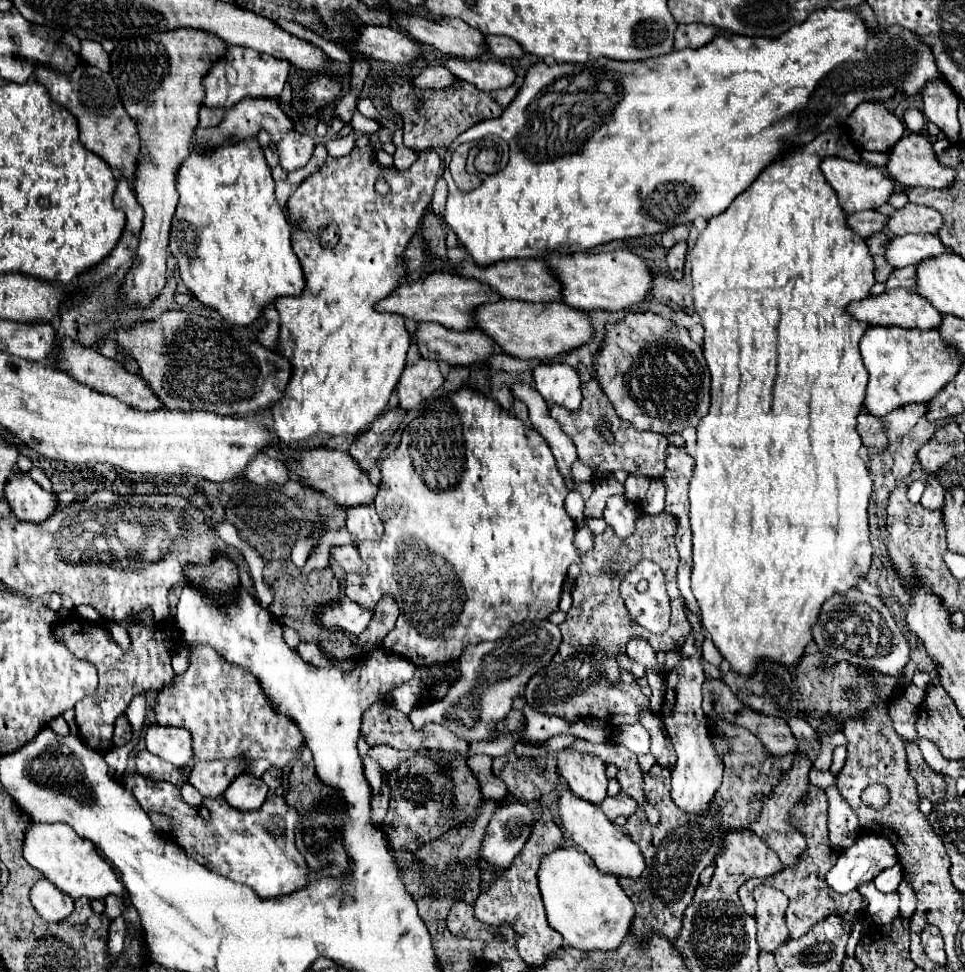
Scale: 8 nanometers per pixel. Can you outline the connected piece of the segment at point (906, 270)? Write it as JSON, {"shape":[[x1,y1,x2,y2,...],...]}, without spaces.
{"shape":[[909,265,909,267,903,267,903,269,895,269,895,271,889,275,885,287,887,287,887,289,905,287,905,289,913,291,913,289,915,289,915,267]]}

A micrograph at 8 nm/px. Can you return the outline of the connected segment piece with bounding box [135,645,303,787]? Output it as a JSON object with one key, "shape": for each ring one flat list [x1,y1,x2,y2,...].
{"shape":[[205,645,189,647,189,669,177,677,173,685,167,685,157,693,153,711,157,723,179,725,191,731,195,755,187,767,179,769,143,749,135,759,137,773,149,779,169,781,177,787,187,781,193,763,197,761,267,759,277,767,285,767,303,745,301,729,293,719,277,713,255,675,247,673,243,667,231,665,223,655]]}

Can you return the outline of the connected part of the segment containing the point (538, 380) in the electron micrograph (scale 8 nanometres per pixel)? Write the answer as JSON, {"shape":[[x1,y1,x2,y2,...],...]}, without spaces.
{"shape":[[561,361,555,363,541,363,533,371,535,389,545,397,545,401,553,401,565,409,579,409,583,395,581,395,581,381,577,371]]}

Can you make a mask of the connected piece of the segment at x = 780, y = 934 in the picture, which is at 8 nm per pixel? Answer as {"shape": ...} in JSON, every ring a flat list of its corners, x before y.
{"shape":[[767,885,755,889,757,903,757,941,761,951,774,953,775,949,789,939,789,929,785,925,785,909,789,905,787,897]]}

